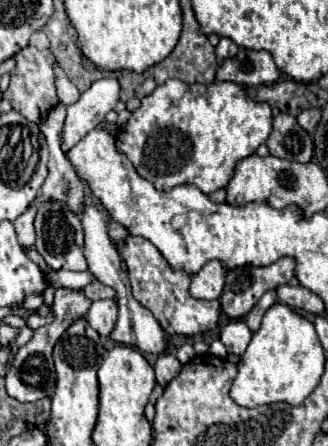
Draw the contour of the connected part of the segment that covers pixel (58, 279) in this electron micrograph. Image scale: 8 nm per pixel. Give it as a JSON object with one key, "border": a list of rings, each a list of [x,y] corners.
{"border":[[[50,270],[48,274],[44,274],[48,278],[48,282],[54,286],[54,288],[84,288],[88,286],[90,282],[94,282],[96,278],[90,274],[90,272],[68,272],[68,270]]]}

